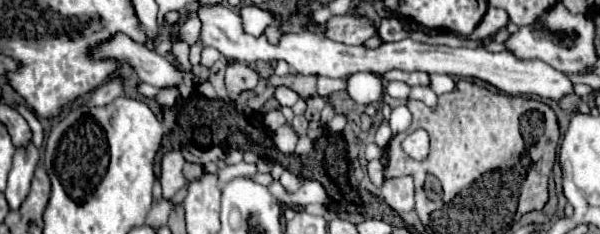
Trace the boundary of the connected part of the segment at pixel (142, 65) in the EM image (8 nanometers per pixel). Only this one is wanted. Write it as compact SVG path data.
M116 33L114 37L94 45L88 53L92 61L114 59L128 63L140 81L154 87L176 87L180 81L192 83L194 75L178 73L162 55L146 49L146 45L136 43L124 33Z

